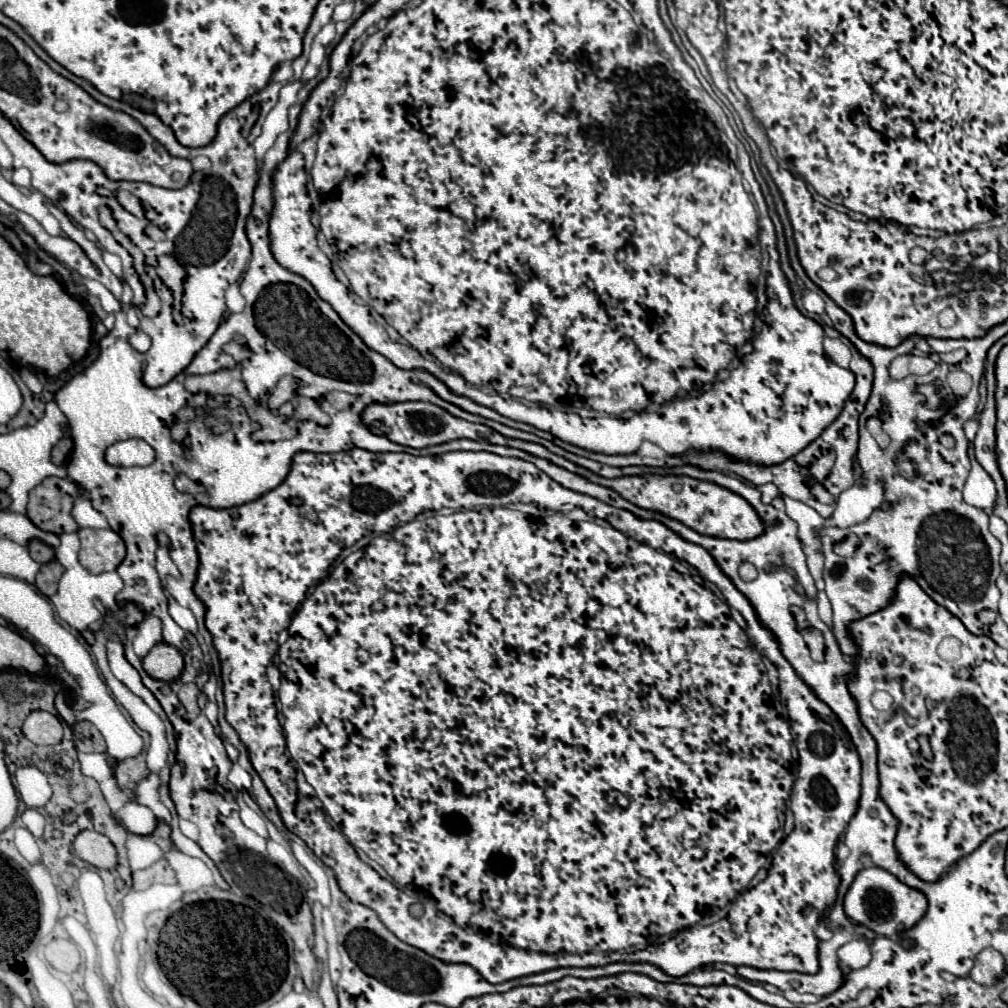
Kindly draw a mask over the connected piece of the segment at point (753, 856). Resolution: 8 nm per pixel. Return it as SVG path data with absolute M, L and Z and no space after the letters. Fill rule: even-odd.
M351 448L351 450L345 450L345 452L335 452L335 454L313 454L313 452L299 452L299 454L295 454L295 456L293 456L293 460L291 460L291 470L289 470L289 474L287 474L287 478L285 478L285 480L283 480L283 482L281 482L281 484L279 484L279 486L277 486L277 488L275 488L275 490L269 490L269 492L267 492L267 494L263 494L263 496L259 496L259 498L257 498L257 500L253 500L253 502L247 502L247 504L243 504L243 506L233 506L233 508L227 508L227 510L215 510L215 508L205 508L205 506L195 506L195 508L193 508L193 510L191 510L191 512L189 512L189 520L191 520L191 526L193 526L193 538L195 538L195 546L197 546L197 552L199 552L199 572L197 572L197 580L195 580L195 582L197 582L197 584L195 584L195 594L197 594L197 598L199 598L199 600L201 600L201 602L203 602L203 604L205 604L205 608L207 608L207 616L205 616L205 624L207 624L207 630L209 630L209 632L211 632L211 636L213 636L213 646L215 646L215 650L217 650L217 654L219 654L219 660L221 660L221 680L223 680L223 694L225 694L225 698L227 698L227 714L225 714L225 718L227 718L227 722L229 722L229 724L231 724L231 726L233 726L233 730L235 730L235 732L237 732L237 734L239 734L239 738L241 738L241 742L243 742L243 744L245 744L245 748L247 748L247 754L249 754L249 760L251 760L251 764L253 764L253 768L255 768L255 770L257 770L257 774L259 774L259 776L261 776L261 780L263 780L263 782L265 782L265 786L267 786L267 790L269 790L269 794L271 794L271 796L273 796L273 800L275 800L275 804L277 804L277 810L279 810L279 814L281 814L281 820L283 820L283 824L285 824L285 826L287 826L287 828L289 828L289 830L291 830L291 832L293 832L293 834L297 834L297 836L299 836L299 838L301 838L301 840L303 840L303 842L305 842L305 844L307 844L307 846L309 846L309 848L311 848L311 850L313 850L313 852L315 852L315 854L317 854L317 858L319 858L319 860L321 860L321 862L323 862L323 864L325 864L325 866L331 866L331 870L333 870L333 872L335 872L335 878L337 878L337 884L339 884L339 888L341 888L341 890L343 890L343 892L345 892L345 894L347 894L347 896L349 896L349 898L351 898L351 900L353 900L353 902L357 902L357 904L363 904L363 906L367 906L367 908L371 908L371 910L375 910L375 912L377 912L377 916L379 916L379 920L383 920L383 924L385 924L385 926L387 926L387 928L389 928L389 930L391 930L391 932L393 932L393 934L395 934L395 936L399 936L399 940L403 940L403 942L407 942L407 944L411 944L411 946L415 946L415 948L423 948L423 952L427 952L427 954L429 954L429 956L435 956L435 958L439 958L439 960L443 960L443 962L459 962L459 964L471 964L471 966L473 966L473 968L475 968L475 970L477 970L477 972L479 972L479 974L481 974L481 976L483 976L483 978L485 978L485 980L487 980L487 982L491 982L491 984L499 984L499 982L505 982L505 980L513 980L513 978L521 978L521 976L529 976L529 974L537 974L537 972L545 972L545 970L553 970L553 968L561 968L561 966L605 966L605 964L611 964L611 962L649 962L649 964L653 964L653 966L657 966L657 968L661 968L661 970L663 970L663 972L665 972L665 974L669 974L669 976L683 976L683 974L689 974L689 972L691 972L691 970L695 970L695 968L699 968L699 966L707 966L707 964L717 964L717 962L725 962L725 964L733 964L733 966L753 966L753 968L763 968L763 970L765 970L765 968L767 968L767 970L769 970L769 968L773 968L773 970L793 970L793 972L805 972L805 974L815 974L815 972L817 972L817 970L819 970L819 960L817 960L817 944L819 944L819 940L817 940L817 936L815 936L815 932L813 932L813 928L815 928L815 926L817 926L817 922L819 922L819 920L821 920L821 916L823 916L823 914L825 914L825 910L827 910L827 908L829 908L829 906L831 906L831 904L833 904L833 900L835 900L835 896L837 896L837 886L839 886L839 876L837 876L837 872L835 872L835 852L833 852L833 850L835 850L835 846L837 846L837 840L839 840L839 836L841 836L841 834L843 834L843 830L845 830L845 826L847 826L847 822L849 822L849 820L851 820L851 816L853 816L853 814L855 814L855 810L857 810L857 800L859 800L859 796L861 796L861 788L859 788L859 776L861 776L861 764L859 764L859 756L857 756L857 752L855 752L855 746L853 746L853 744L851 744L851 738L849 738L849 736L847 736L847 730L845 730L845 728L843 728L843 724L839 724L839 718L837 718L837 716L835 716L835 714L833 714L833 712L831 712L831 708L827 708L827 704L823 704L823 702L821 702L821 700L819 700L819 698L817 698L817 696L815 696L815 694L813 694L813 692L811 692L811 688L807 688L807 684L803 684L803 680L801 680L801 678L799 678L799 676L797 676L797 674L795 674L795 670L793 670L793 668L791 668L791 664L789 664L789 662L787 662L787 660L785 660L785 658L783 658L783 654L781 654L781 650L779 650L779 644L777 644L777 640L775 640L775 638L773 638L773 634L771 634L771 632L769 632L769 630L767 630L767 628L765 628L765 626L763 626L763 624L761 624L761 622L759 622L759 620L757 620L757 616L755 616L755 612L753 612L753 608L751 608L751 604L749 604L749 600L747 600L747 598L745 598L745 596L743 596L743 594L741 594L741 592L739 592L739 590L737 590L737 588L735 588L735 586L733 586L733 582L731 582L731 580L729 580L729 578L727 578L727 576L725 576L725 574L723 574L723 572L721 572L721 570L719 570L719 566L717 566L717 564L715 564L715 560L713 560L713 558L711 558L711 554L709 554L709 552L707 552L707 550L705 550L705 548L701 548L701 546L697 546L697 544L691 544L691 542L687 542L687 540L683 540L683 538L681 538L681 536L679 536L679 534L675 534L675 532L671 532L671 530L669 530L669 528L667 528L667 526L663 526L663 524L661 524L661 522L657 522L657 520L641 520L641 518L637 518L637 516L633 516L633 514L631 514L631 512L627 512L627 510L619 510L619 508L613 508L613 506L609 506L609 504L605 504L605 502L601 502L601 500L597 500L597 498L591 498L591 496L585 496L585 494L579 494L579 492L573 492L573 490L567 490L567 488L563 488L563 486L561 486L561 484L557 484L557 482L555 482L555 480L551 480L551 478L549 478L549 476L547 476L547 474L545 474L545 472L541 472L541 470L539 470L539 468L537 468L537 466L535 466L535 464L531 464L531 462L529 462L529 464L527 464L527 462L525 462L525 460L519 460L519 458L503 458L503 456L497 456L497 454L489 454L489 452L447 452L447 454L441 454L441 456L411 456L411 454L407 454L407 452L369 452L369 450L361 450L361 448ZM519 502L525 502L525 504L535 504L535 506L539 506L539 508L541 508L541 510L553 510L553 512L569 512L569 510L573 510L573 508L583 508L583 510L585 510L585 512L587 512L587 514L589 514L589 516L591 516L591 518L601 518L601 520L597 520L597 522L593 522L593 520L589 520L589 522L573 522L573 520L569 520L569 518L567 518L567 516L559 516L559 514L553 514L553 516L543 516L543 518L529 518L529 516L525 516L525 514L523 514L523 512L513 512L513 510L507 510L507 508L503 508L503 506L507 506L507 504L519 504ZM369 536L373 536L373 538L371 538L371 540L369 540L369 542L367 542L367 544L365 544L365 546L363 546L363 548L359 548L359 550L355 550L355 552L353 552L353 554L349 554L349 556L345 556L345 558L343 558L343 560L341 560L341 564L337 564L337 558L339 558L339 554L341 554L341 552L343 552L343 550L345 550L345 548L351 548L351 546L355 546L355 544L357 544L357 542L359 542L359 540L363 540L363 538L369 538ZM571 606L575 606L575 624L571 624ZM729 606L731 606L731 608L735 608L735 610L739 610L739 612L741 612L741 614L743 614L743 618L745 618L745 622L747 622L747 630L745 630L745 632L747 632L747 634L745 634L745 632L743 632L743 630L741 630L741 626L739 626L739 624L737 624L737 622L735 622L735 620L733 620L733 618L731 618L731 612L729 612ZM283 630L287 630L287 632L289 632L289 638L287 638L287 642L285 642L285 644L283 644L283 646L279 646L279 644L277 644L277 638L279 638L279 634L281 634L281 632L283 632ZM277 648L279 648L279 650L281 650L281 660L279 660L279 672L281 672L281 690L279 690L279 702L281 702L281 714L283 714L283 728L281 728L281 724L279 724L279 720L277 720L277 706L275 706L275 696L273 696L273 690L271 690L271 684L269 684L269 680L267 680L267 666L269 666L269 664L271 664L271 660L273 660L273 656L275 656L275 652L277 652ZM759 652L761 652L761 654L763 654L763 652L765 652L765 656L767 656L767 658L769 658L769 660L771 660L771 664L775 664L775 668L777 668L777 670L779 670L779 680L781 680L781 682L779 682L779 692L787 692L787 696L781 696L781 700L783 700L783 704L785 704L785 708L787 708L787 712L789 712L789 717L785 717L785 718L786 718L786 719L787 719L787 720L788 720L788 722L789 722L789 723L790 723L790 724L791 724L791 728L795 728L795 734L797 734L797 748L799 748L799 750L798 750L798 753L799 753L799 758L798 758L798 760L797 760L797 762L798 762L798 765L797 765L797 771L796 771L796 779L795 779L795 781L794 781L794 784L793 784L793 756L791 756L791 746L793 746L793 744L791 744L791 740L787 740L787 720L785 720L785 718L783 718L783 716L781 716L781 714L779 714L779 702L775 702L775 700L773 700L773 692L771 692L771 687L772 687L772 685L771 685L771 682L769 682L769 678L767 678L767 670L765 670L765 664L763 664L763 656L761 656L761 654L759 654ZM371 668L383 668L383 672L375 672L375 676L371 676ZM285 742L287 742L287 748L289 748L289 754L291 754L291 758L293 758L293 760L295 760L295 762L297 762L297 764L301 764L301 770L303 770L303 774L305 774L305 778L307 778L307 780L309 780L309 784L311 784L311 786L313 786L313 788L315 788L315 792L317 792L317 798L319 798L319 800L321 800L321 802L323 802L323 808L325 808L325 814L327 814L327 816L329 816L329 818L331 818L331 820L333 820L333 822L335 822L335 824L337 824L337 826L339 826L339 830L341 830L341 832L339 832L339 830L335 830L335 828L331 828L331 824L329 824L329 822L327 822L327 818L325 818L325 816L323 816L323 814L321 814L321 812L311 812L311 814L307 814L307 816L305 816L305 818L297 818L297 816L295 816L295 802L297 802L297 794L295 794L295 768L293 768L293 764L291 764L291 762L289 762L289 758L287 758L287 756L285 756ZM788 819L790 819L790 820L793 820L793 821L794 821L794 828L793 828L793 832L790 832L790 833L789 833L789 834L786 834L786 833L785 833L785 834L783 834L783 830L784 830L784 826L785 826L785 822L786 822L786 820L788 820ZM769 857L771 857L771 859L772 859L772 860L771 860L771 868L769 868L769 874L767 874L767 878L765 878L765 880L763 880L763 882L759 882L759 884L757 884L757 886L753 886L753 888L749 888L749 882L751 882L751 880L753 880L753 878L755 878L755 874L757 874L757 872L759 872L759 868L763 868L763 862L765 862L765 860L767 860L767 858L769 858ZM711 862L715 862L715 892L711 892ZM727 902L733 902L733 904L731 904L731 910L729 910L729 914L727 914L727 916L725 916L725 918L723 918L723 920L719 920L719 922L715 922L715 924L705 924L705 922L707 922L707 918L711 918L711 916L713 916L713 914L717 914L717 912L719 912L719 910L723 910L723 908L725 908L725 906L727 906ZM669 930L677 930L677 932L675 932L675 936L673 936L673 938L671 938L671 936L665 936L665 934L671 934L671 932L669 932Z

